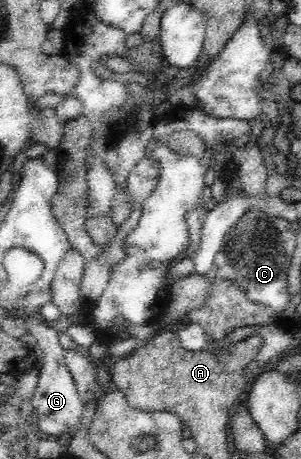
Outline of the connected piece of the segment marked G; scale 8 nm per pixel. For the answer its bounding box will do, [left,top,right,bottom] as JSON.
[26,312,84,438]

